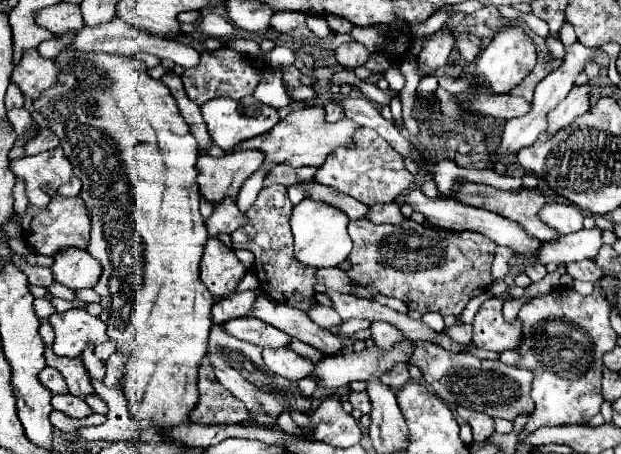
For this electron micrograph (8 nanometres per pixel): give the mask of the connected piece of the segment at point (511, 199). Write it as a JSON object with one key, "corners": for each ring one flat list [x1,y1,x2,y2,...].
{"corners":[[455,183,455,195,453,195,459,203,465,205,473,205,497,215,503,215,515,223,519,223,531,237,537,237,539,241,557,241,559,233,555,229,551,229,549,225,545,225,543,221,539,221,539,211,545,205,545,197,537,191,531,189,519,189,519,191,501,191,495,189,491,185,483,185,483,183]]}

